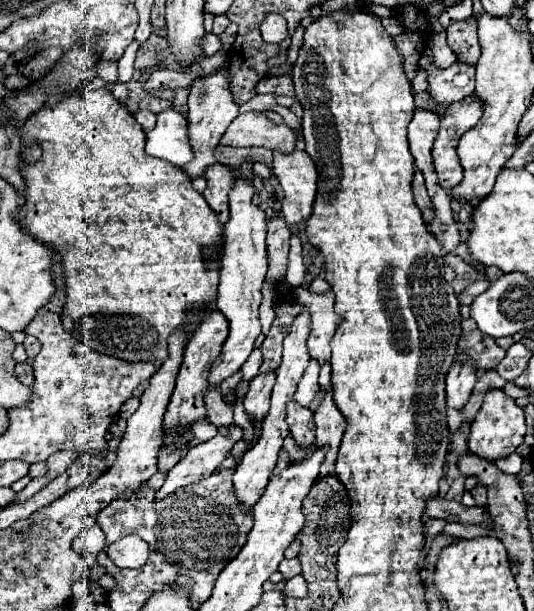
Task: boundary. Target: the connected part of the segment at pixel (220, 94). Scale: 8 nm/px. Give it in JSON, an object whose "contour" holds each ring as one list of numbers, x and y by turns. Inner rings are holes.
{"contour":[[222,68,220,72,202,78,202,82,198,82,198,86,190,88,190,96,188,96,188,142,192,146,194,158,186,164,180,166,182,172,186,172,190,178,198,178,204,176,206,168,216,164,214,158,214,150,220,144,222,134,226,132,226,128,230,126,230,122,238,116,238,106,230,94,230,90,226,88,226,68]]}

